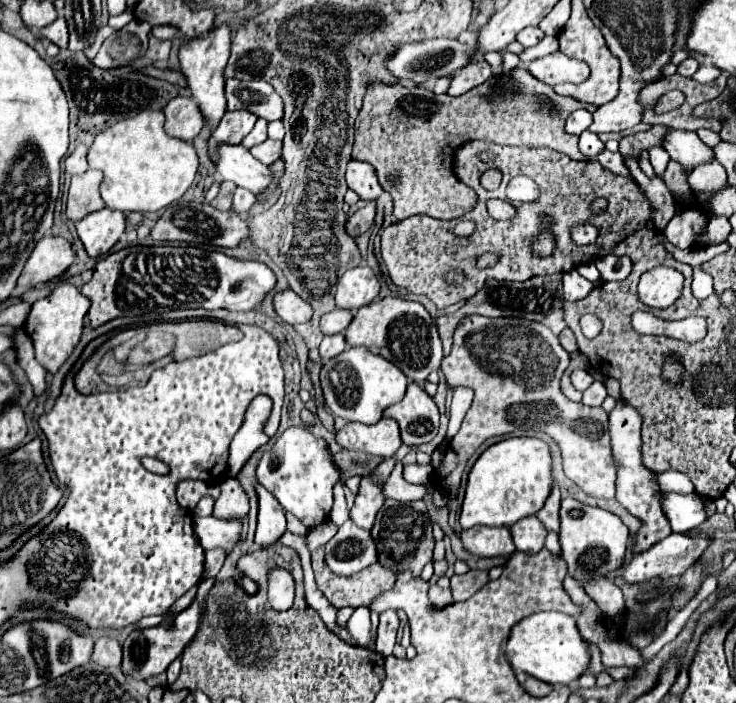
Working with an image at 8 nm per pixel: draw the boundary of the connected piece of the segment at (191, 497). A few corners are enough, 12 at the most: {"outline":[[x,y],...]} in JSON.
{"outline":[[182,481],[178,485],[178,503],[194,509],[204,495],[217,499],[220,486],[202,481]]}

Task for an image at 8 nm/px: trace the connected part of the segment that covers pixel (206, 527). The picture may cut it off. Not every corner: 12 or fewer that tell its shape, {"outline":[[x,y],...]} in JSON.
{"outline":[[194,519],[204,549],[232,549],[240,541],[242,519]]}

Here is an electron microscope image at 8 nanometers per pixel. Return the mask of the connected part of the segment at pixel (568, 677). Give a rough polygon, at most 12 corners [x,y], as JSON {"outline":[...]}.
{"outline":[[534,613],[510,631],[506,657],[552,685],[590,661],[576,619]]}

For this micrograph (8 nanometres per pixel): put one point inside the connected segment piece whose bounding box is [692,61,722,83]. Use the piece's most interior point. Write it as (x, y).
(706, 73)

